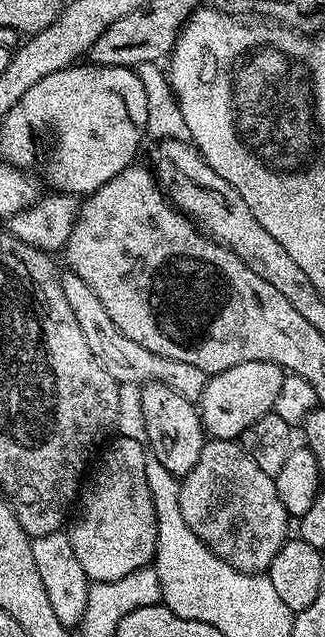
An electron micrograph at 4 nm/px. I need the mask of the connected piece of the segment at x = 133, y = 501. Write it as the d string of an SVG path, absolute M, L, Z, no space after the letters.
M122 436L112 437L102 447L98 455L99 463L97 463L97 458L86 475L85 485L82 487L81 497L77 502L77 513L74 515L75 523L73 523L73 518L69 533L73 552L77 552L77 560L81 560L81 568L85 568L91 582L121 580L121 576L129 576L129 572L137 572L141 568L152 565L155 561L157 516L153 512L153 495L151 495L145 476L144 449L144 443L137 440L129 440Z

